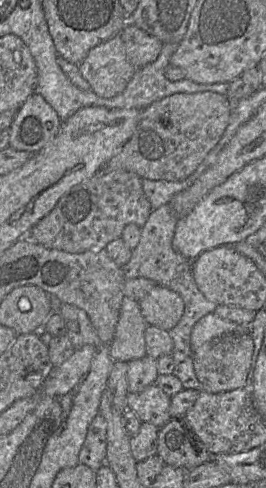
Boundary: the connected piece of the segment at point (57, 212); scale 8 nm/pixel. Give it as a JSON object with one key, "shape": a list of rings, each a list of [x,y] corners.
{"shape":[[[121,169],[100,170],[93,177],[72,187],[63,195],[55,207],[43,217],[29,232],[29,239],[47,248],[70,253],[103,250],[111,241],[121,238],[123,229],[128,224],[137,225],[140,230],[146,223],[153,209],[143,191],[142,178],[137,174]]]}

